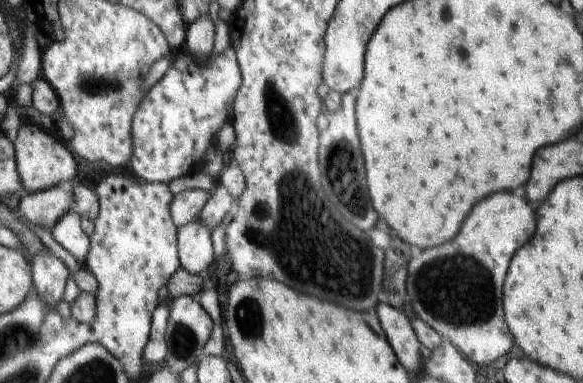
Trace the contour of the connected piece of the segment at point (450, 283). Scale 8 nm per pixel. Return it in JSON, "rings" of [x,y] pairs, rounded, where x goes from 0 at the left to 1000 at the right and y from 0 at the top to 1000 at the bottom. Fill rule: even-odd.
{"rings":[[[852,501],[852,507],[842,507],[839,522],[832,517],[828,527],[822,527],[815,548],[808,548],[808,564],[794,580],[794,595],[787,601],[791,611],[780,627],[763,632],[743,653],[739,648],[726,653],[719,668],[708,668],[708,679],[702,684],[698,789],[705,789],[710,815],[715,815],[715,825],[732,851],[748,862],[758,885],[774,893],[810,950],[837,956],[859,930],[870,927],[880,909],[880,883],[863,841],[859,747],[866,736],[866,715],[880,663],[887,658],[894,637],[911,627],[911,616],[918,611],[918,595],[921,595],[918,554],[907,538],[901,512],[887,512],[880,501]]]}

